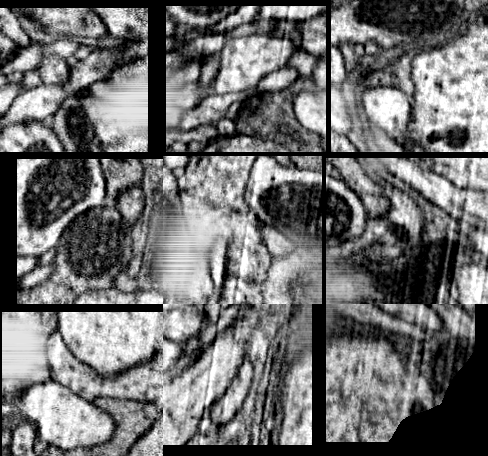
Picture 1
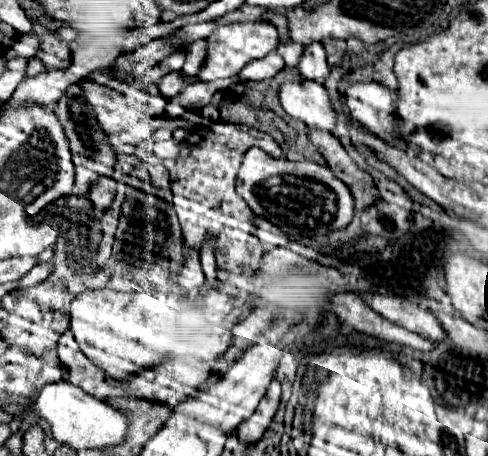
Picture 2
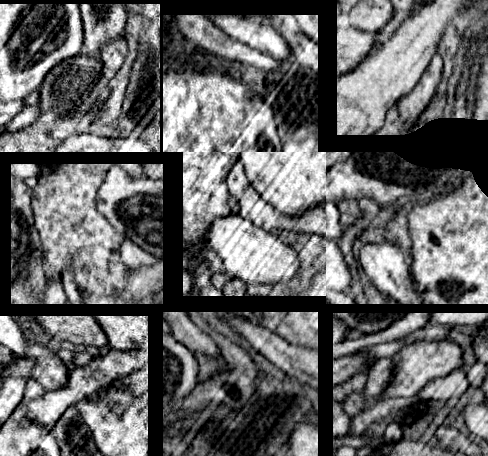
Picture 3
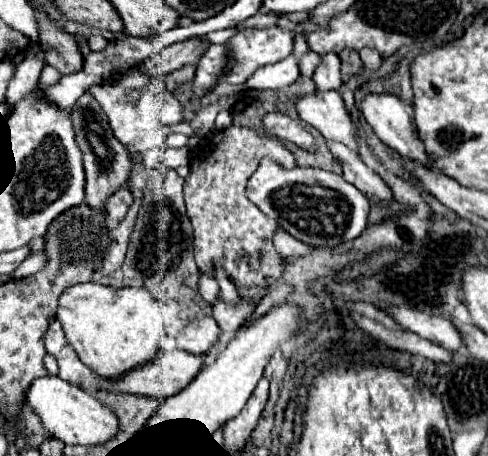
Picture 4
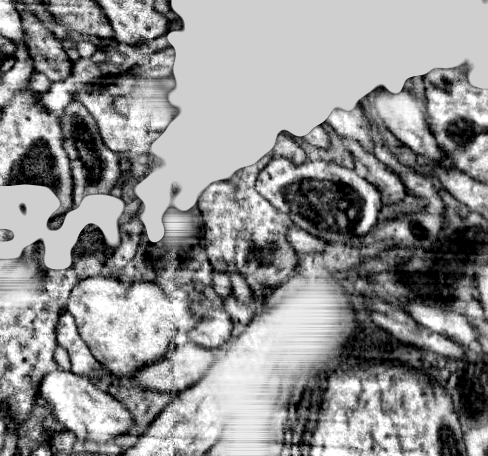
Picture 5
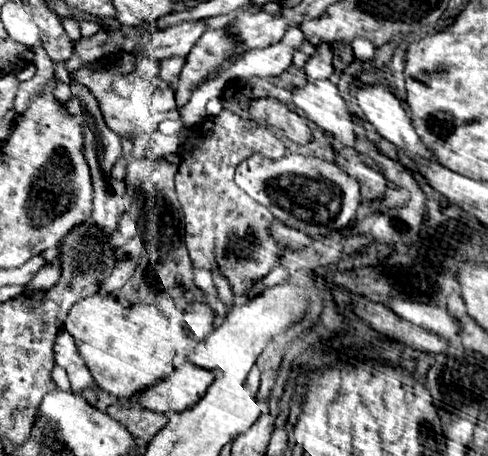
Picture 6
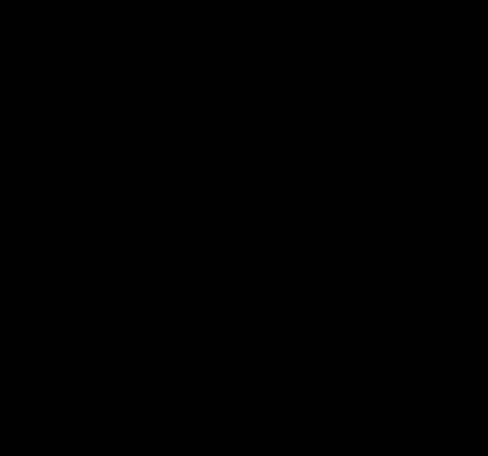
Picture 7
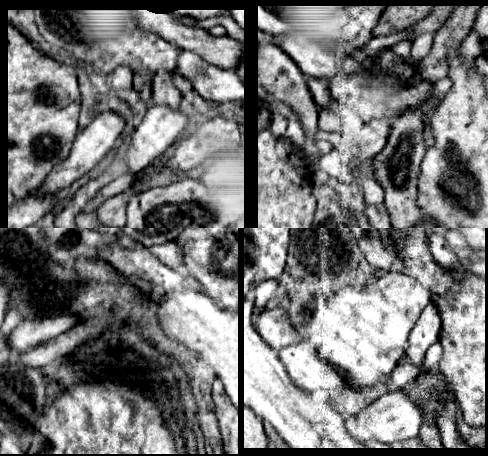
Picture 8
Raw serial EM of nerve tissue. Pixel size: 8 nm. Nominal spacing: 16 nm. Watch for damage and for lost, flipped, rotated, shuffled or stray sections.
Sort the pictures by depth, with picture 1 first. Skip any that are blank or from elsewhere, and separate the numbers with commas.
1, 2, 3, 4, 5, 6, 8

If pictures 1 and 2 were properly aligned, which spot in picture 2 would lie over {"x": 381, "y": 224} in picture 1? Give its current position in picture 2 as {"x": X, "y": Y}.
{"x": 368, "y": 213}

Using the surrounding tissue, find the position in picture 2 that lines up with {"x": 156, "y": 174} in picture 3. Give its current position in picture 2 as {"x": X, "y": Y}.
{"x": 295, "y": 156}

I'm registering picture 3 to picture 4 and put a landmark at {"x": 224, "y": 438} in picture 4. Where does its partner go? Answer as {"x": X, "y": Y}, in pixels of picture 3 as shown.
{"x": 398, "y": 116}

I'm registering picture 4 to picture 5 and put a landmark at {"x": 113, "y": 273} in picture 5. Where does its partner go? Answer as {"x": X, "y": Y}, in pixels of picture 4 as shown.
{"x": 102, "y": 279}

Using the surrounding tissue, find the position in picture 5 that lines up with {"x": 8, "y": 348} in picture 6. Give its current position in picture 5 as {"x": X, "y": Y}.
{"x": 10, "y": 328}

